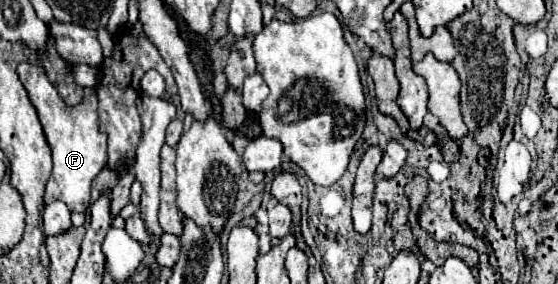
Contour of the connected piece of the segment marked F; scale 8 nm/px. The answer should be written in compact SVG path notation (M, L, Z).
M20 61L18 75L32 99L32 105L38 111L46 141L48 141L48 145L52 149L52 157L54 157L54 169L52 169L52 175L46 185L44 201L52 203L52 201L60 199L70 207L70 211L84 213L90 203L90 183L104 169L106 159L108 159L106 137L104 137L104 133L100 133L96 91L92 91L88 97L84 97L82 103L68 107L68 105L64 105L60 93L56 93L56 87L48 81L48 77L40 65L30 63L30 61Z

